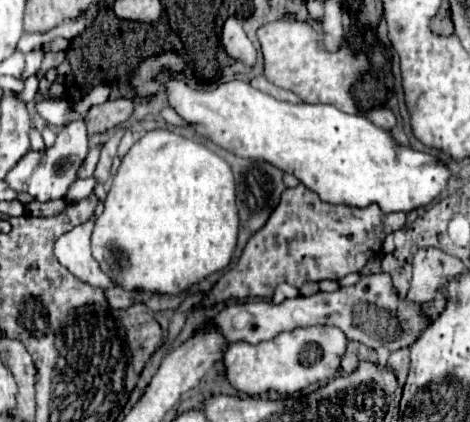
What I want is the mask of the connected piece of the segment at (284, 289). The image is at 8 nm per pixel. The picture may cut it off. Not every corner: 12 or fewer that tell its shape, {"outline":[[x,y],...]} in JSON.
{"outline":[[280,284],[272,296],[272,304],[298,298],[298,288]]}

